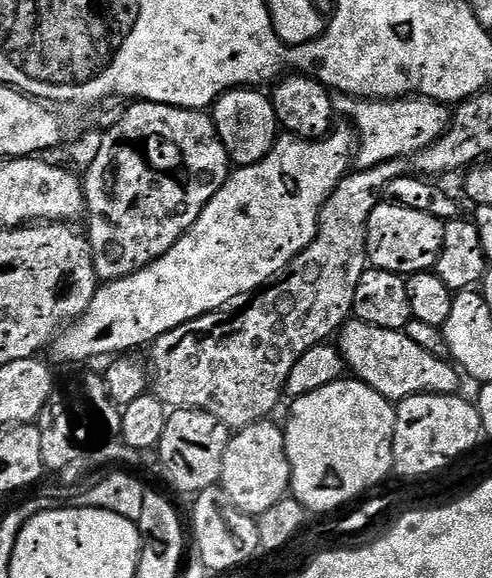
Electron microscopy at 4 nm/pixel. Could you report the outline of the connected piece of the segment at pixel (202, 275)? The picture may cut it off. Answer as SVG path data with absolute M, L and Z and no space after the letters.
M336 127L328 132L322 140L302 140L299 136L280 135L273 146L273 150L269 150L269 154L265 154L265 158L261 158L261 162L257 162L253 166L235 168L221 186L221 190L217 190L217 194L213 194L213 198L205 206L205 210L201 210L197 222L193 222L191 229L166 254L161 258L157 258L149 266L145 266L125 278L108 280L99 287L95 292L93 302L89 302L87 313L84 316L80 316L78 320L66 325L56 335L55 339L51 341L49 345L49 353L51 352L51 356L49 355L50 363L58 366L58 364L67 364L70 360L91 360L94 356L115 358L120 354L134 353L134 348L144 347L143 349L146 349L154 344L157 338L161 338L166 332L172 332L177 326L187 324L191 320L196 320L202 316L207 316L210 312L226 309L228 307L226 304L230 300L235 300L238 296L243 296L242 298L250 297L264 286L270 284L283 269L289 266L289 262L293 262L293 258L297 258L297 254L301 254L313 242L313 238L319 229L319 215L329 198L329 194L333 194L333 190L343 180L344 176L352 171L353 153L357 147L357 137L350 127L338 128Z

